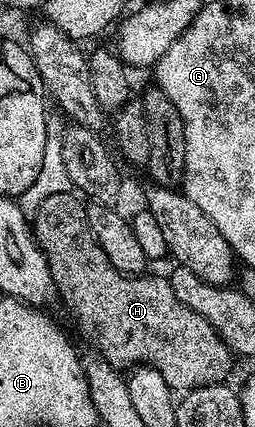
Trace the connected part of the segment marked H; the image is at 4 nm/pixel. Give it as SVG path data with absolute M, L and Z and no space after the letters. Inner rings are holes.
M70 191L43 199L37 212L32 214L31 224L37 245L47 259L47 267L51 267L51 279L57 288L57 297L65 304L66 311L73 316L82 339L97 352L94 354L122 371L138 365L155 367L174 391L188 391L199 385L224 382L228 378L225 376L233 369L235 354L213 330L211 323L207 323L203 315L191 311L191 307L175 299L175 291L171 291L168 276L130 275L111 267L111 259L103 255L103 247L99 247L89 230L88 219L86 202L76 192Z

